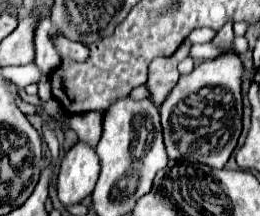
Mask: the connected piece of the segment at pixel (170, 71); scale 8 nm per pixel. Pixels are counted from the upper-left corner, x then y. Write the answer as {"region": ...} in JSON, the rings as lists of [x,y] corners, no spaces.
{"region":[[[183,41],[181,47],[171,57],[157,57],[149,65],[149,79],[147,79],[145,87],[149,89],[149,99],[153,99],[153,103],[157,103],[157,107],[161,107],[161,103],[165,101],[165,95],[169,95],[169,91],[177,85],[177,81],[179,81],[177,65],[181,63],[181,59],[185,59],[189,55],[189,47],[191,47],[191,43]]]}

